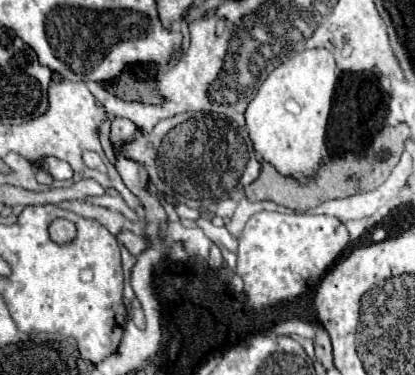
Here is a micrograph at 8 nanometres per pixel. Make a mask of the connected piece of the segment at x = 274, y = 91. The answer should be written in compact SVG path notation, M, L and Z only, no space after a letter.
M305 49L301 53L295 53L293 57L287 57L285 61L275 67L265 81L261 83L257 95L249 101L245 111L247 121L247 133L249 139L259 153L263 161L269 161L279 173L291 175L291 177L309 177L317 171L323 155L325 155L325 127L331 111L331 101L335 93L337 83L337 65L327 49Z

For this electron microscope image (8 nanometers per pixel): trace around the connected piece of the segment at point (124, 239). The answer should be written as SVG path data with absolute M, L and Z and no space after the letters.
M121 231L121 233L117 235L117 239L119 239L133 255L139 255L141 249L149 247L149 241L147 241L145 237L139 237L139 235L131 233L131 231Z

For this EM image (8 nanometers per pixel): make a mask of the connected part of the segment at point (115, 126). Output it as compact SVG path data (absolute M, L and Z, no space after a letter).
M117 117L111 121L111 141L113 143L121 143L121 141L129 141L129 137L133 137L137 131L135 123L123 117Z

